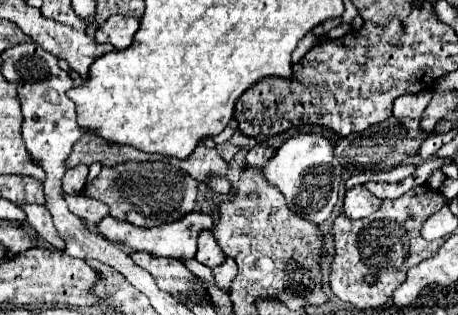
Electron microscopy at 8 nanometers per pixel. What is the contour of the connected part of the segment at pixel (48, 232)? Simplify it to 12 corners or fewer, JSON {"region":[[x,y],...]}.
{"region":[[44,205],[22,207],[36,233],[64,249],[50,211]]}

